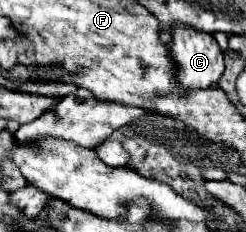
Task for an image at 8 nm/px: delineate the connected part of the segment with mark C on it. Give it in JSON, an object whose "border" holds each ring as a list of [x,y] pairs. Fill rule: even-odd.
{"border":[[[176,21],[170,27],[170,37],[172,37],[172,55],[178,61],[178,81],[184,87],[206,89],[210,87],[210,83],[218,83],[224,71],[224,57],[222,57],[222,49],[218,47],[216,39],[210,33],[198,31],[190,25]]]}

